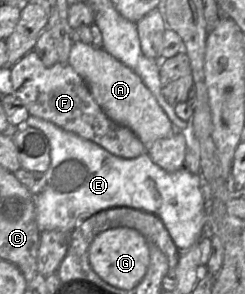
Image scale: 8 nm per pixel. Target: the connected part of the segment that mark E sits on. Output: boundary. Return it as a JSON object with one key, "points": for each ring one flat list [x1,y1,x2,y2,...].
{"points":[[29,115,25,124,42,131,50,145,50,166,44,173,46,185,40,194,34,196,36,223,40,232,58,230,70,233,79,223,95,213,115,207,129,207,159,217,180,251,188,250,206,234,206,187,200,175,191,173,185,167,173,173,166,172,151,160,147,152,133,159,117,157,98,144,35,116]]}

